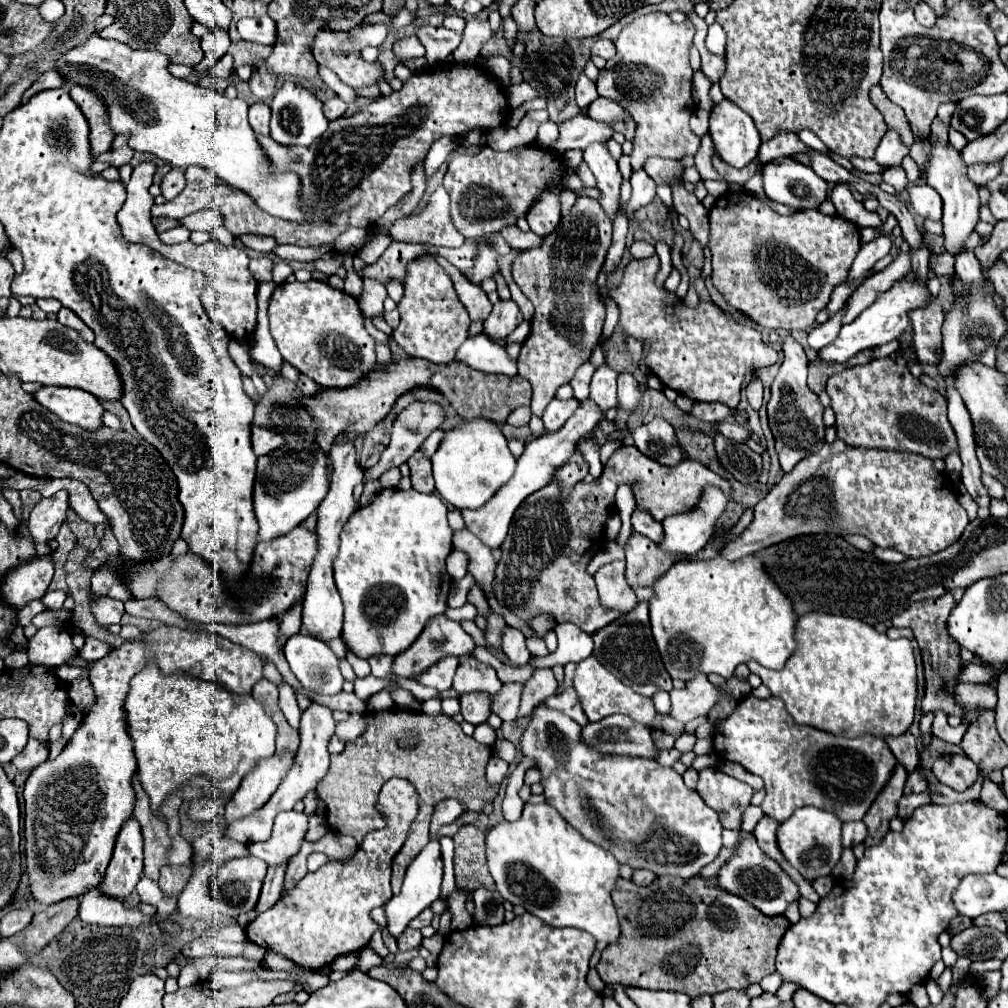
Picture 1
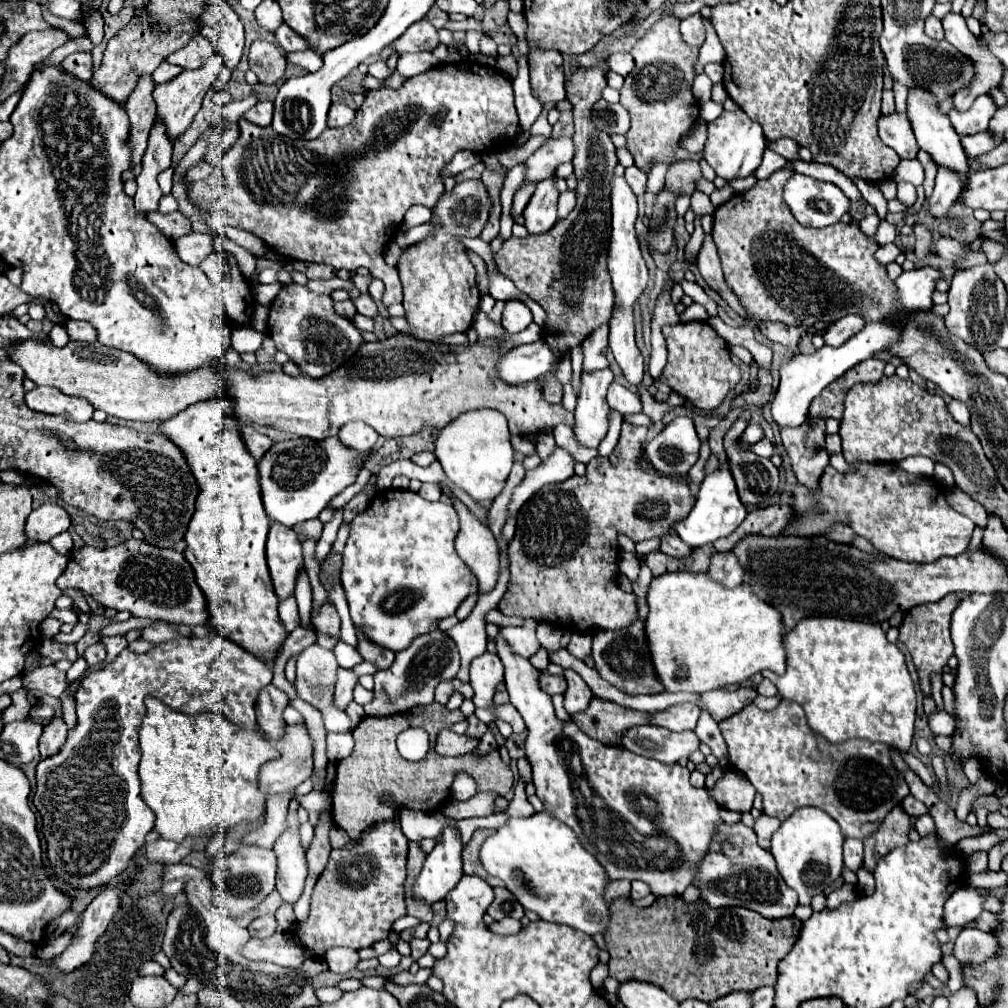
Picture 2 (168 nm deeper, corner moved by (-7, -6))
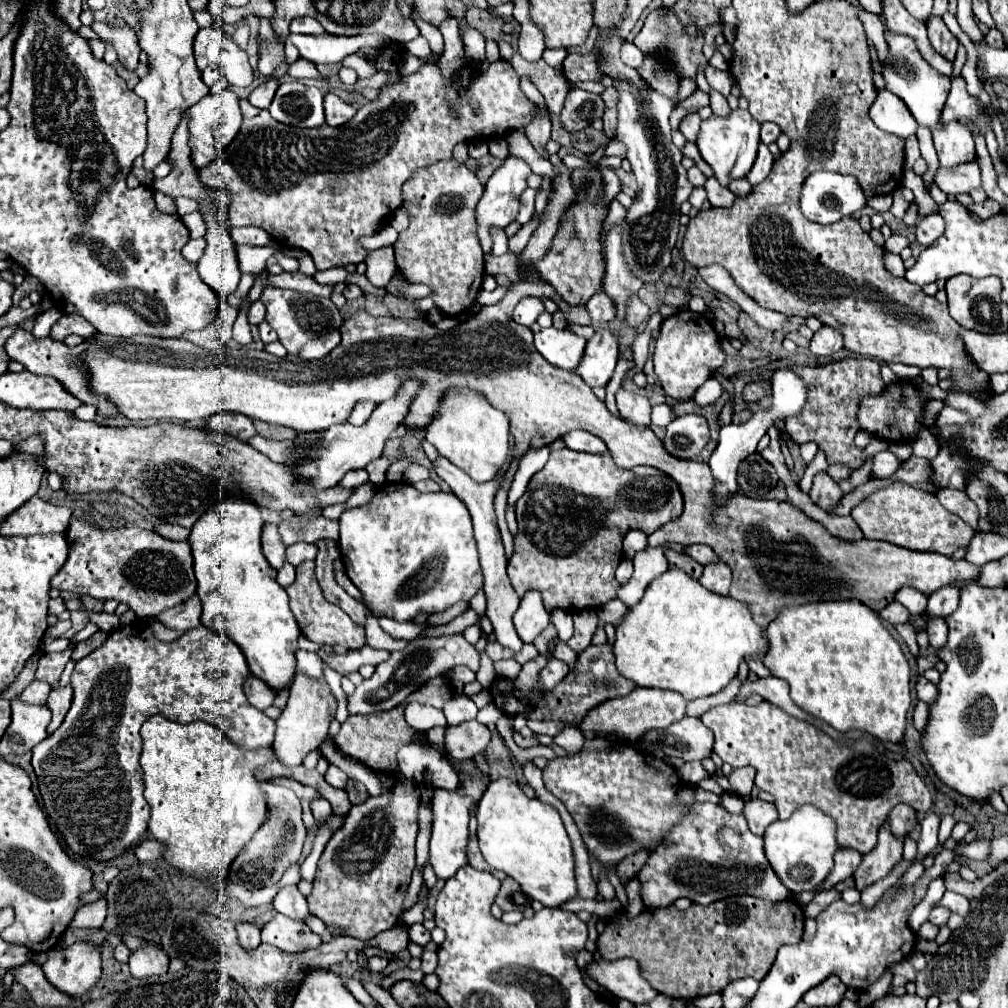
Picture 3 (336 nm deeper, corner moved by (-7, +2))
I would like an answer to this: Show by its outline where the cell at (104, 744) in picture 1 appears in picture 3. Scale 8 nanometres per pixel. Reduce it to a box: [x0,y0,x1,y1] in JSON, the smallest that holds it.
[33,619,275,861]

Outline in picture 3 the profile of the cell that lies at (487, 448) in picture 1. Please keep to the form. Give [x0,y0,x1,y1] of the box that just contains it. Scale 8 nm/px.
[425,387,509,483]

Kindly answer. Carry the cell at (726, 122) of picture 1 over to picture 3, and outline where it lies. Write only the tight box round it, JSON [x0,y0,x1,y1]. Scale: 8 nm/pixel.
[697,109,759,187]

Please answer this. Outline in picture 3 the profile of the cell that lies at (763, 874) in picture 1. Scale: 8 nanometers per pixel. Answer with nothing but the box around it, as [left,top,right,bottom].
[637,803,791,909]

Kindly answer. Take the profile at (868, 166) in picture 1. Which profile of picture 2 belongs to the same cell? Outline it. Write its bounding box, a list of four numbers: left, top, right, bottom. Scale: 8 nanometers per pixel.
[893,159,923,187]

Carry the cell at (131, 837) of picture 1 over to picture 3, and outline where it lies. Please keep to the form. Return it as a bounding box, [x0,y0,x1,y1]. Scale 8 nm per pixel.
[41,943,101,999]

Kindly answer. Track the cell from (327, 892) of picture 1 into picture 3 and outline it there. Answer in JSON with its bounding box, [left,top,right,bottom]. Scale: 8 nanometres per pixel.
[307,779,421,941]

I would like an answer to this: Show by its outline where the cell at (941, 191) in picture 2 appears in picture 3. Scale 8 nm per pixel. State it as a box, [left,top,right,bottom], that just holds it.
[933,123,975,167]

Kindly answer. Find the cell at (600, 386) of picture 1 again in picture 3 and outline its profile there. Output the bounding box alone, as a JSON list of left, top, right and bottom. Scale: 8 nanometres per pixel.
[617,389,651,425]

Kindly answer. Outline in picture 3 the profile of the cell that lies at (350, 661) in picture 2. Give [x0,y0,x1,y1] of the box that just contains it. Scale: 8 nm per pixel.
[365,613,407,651]

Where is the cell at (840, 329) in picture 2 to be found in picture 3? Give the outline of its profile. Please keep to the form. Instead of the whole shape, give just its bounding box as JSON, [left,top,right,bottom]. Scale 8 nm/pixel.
[811,327,843,357]

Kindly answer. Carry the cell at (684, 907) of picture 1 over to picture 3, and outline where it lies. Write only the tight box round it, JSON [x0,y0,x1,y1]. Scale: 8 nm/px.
[597,895,803,999]

